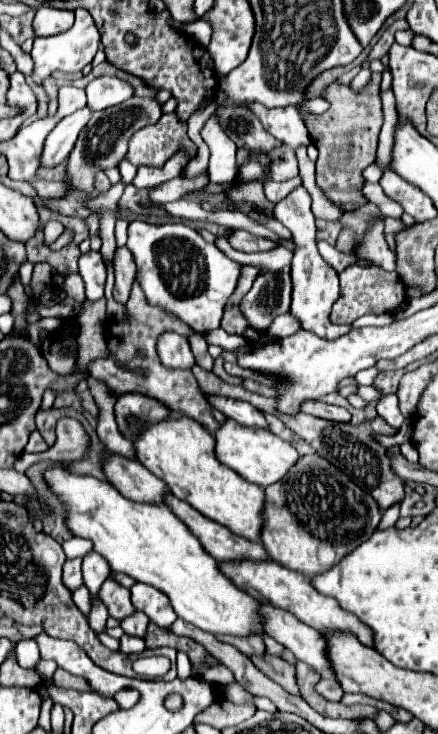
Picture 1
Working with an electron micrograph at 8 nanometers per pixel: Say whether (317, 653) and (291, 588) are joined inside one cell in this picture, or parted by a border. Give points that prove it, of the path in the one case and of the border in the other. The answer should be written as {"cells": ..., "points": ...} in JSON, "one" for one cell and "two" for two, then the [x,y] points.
{"cells":"two","points":[[262,603],[272,604],[275,608],[291,612],[303,624],[308,624],[311,628],[315,628],[317,632],[320,632],[325,637]]}

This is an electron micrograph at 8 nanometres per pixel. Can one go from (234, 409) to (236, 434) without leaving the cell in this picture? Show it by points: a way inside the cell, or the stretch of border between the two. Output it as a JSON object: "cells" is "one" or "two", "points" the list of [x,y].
{"cells":"two","points":[[228,419],[234,420],[235,422],[242,424],[243,426],[248,426],[249,428],[260,428],[261,430],[269,431]]}

